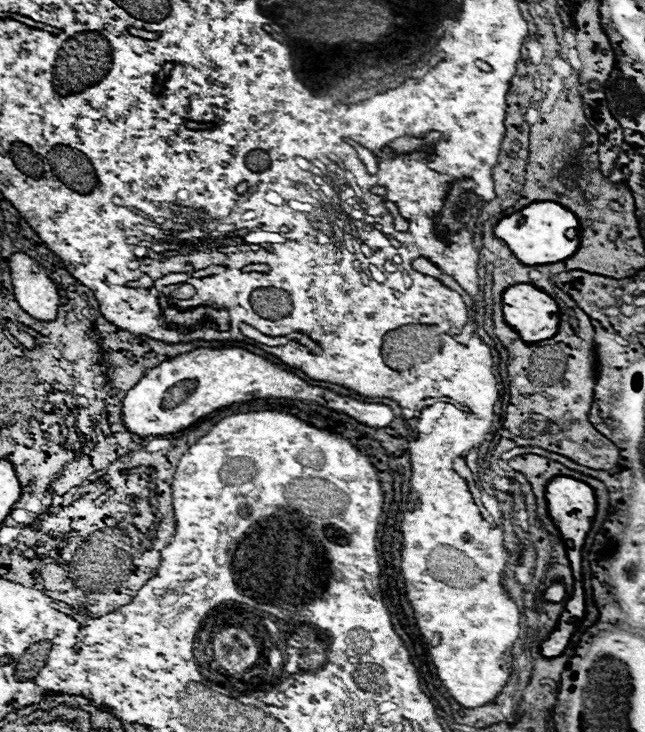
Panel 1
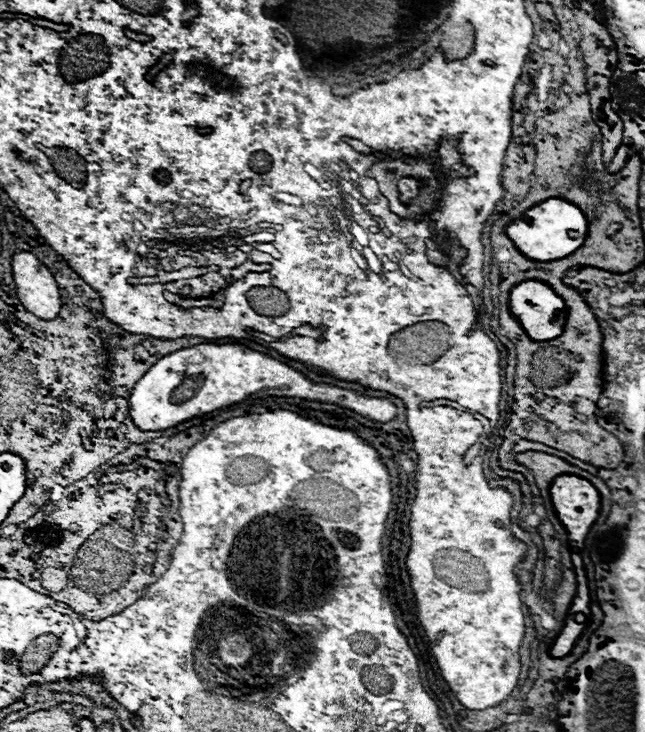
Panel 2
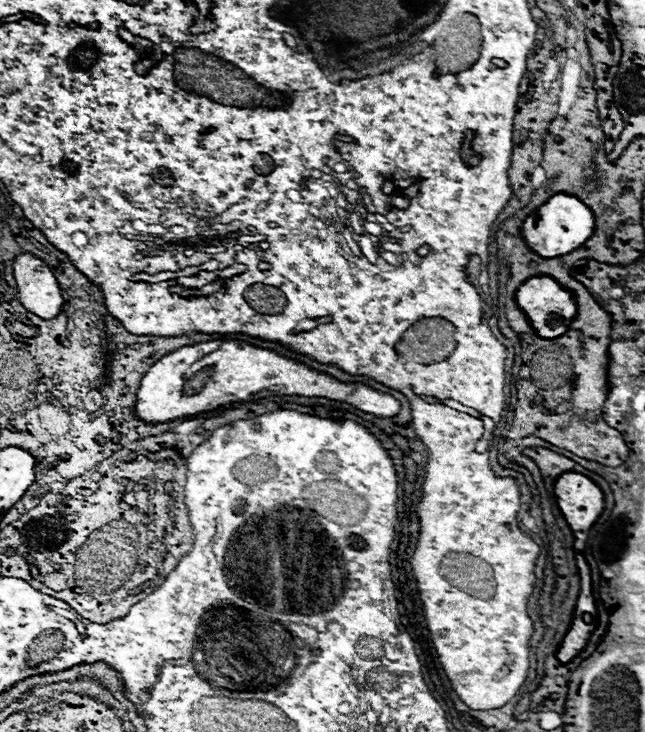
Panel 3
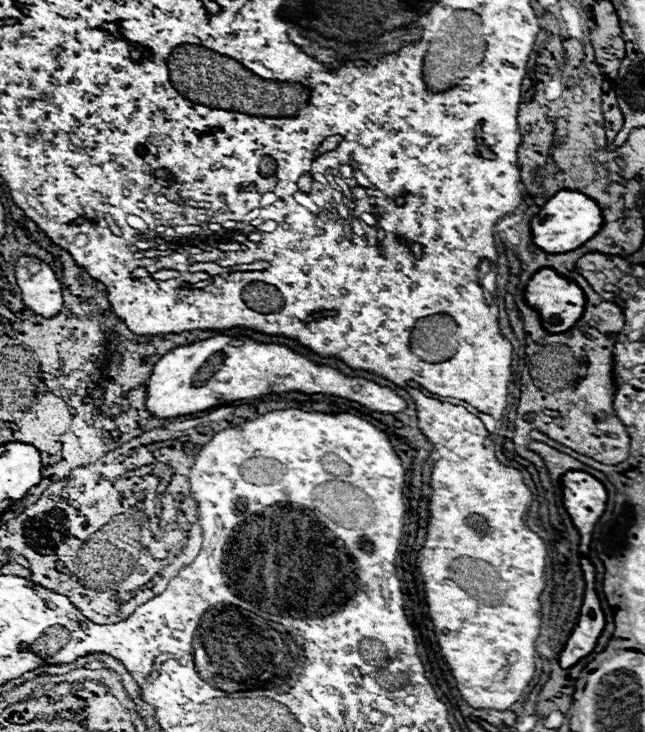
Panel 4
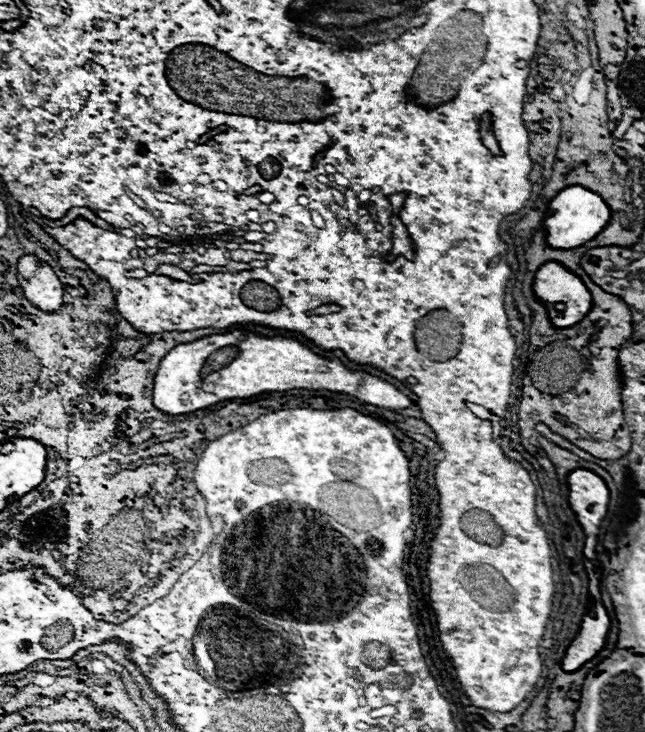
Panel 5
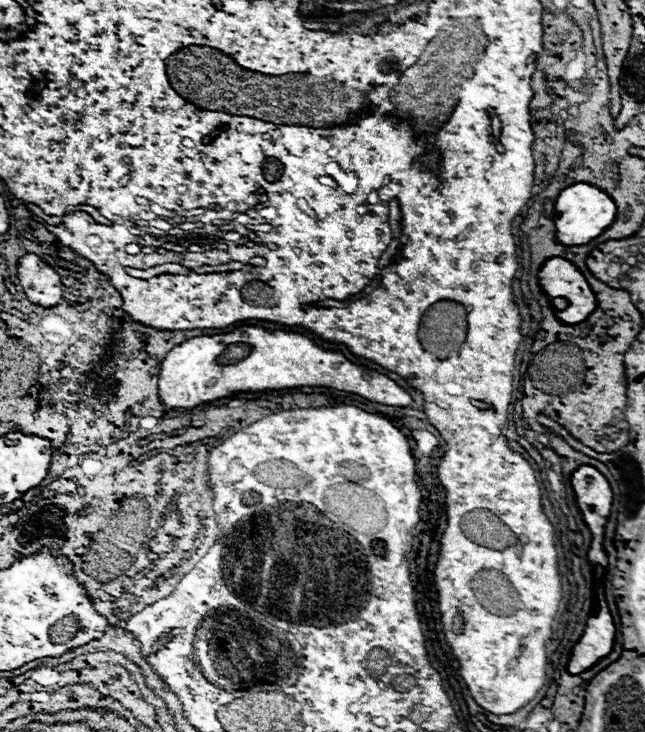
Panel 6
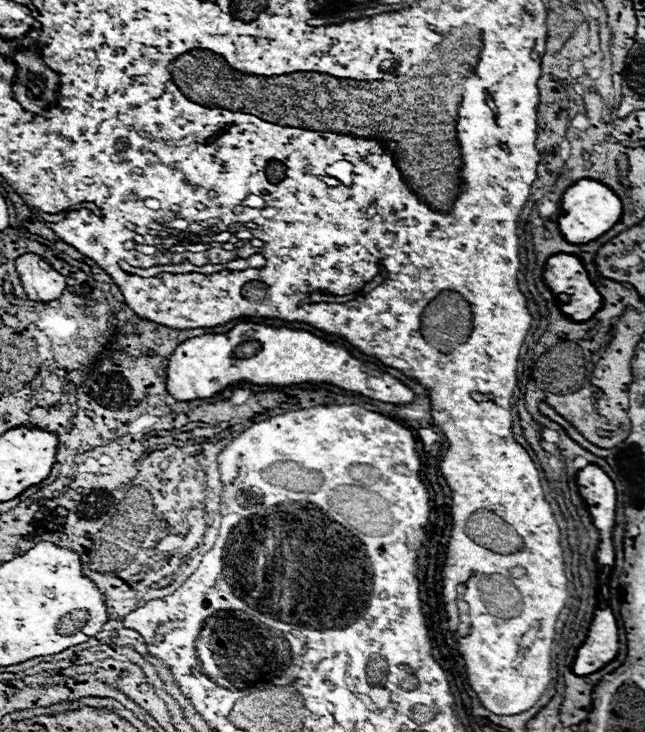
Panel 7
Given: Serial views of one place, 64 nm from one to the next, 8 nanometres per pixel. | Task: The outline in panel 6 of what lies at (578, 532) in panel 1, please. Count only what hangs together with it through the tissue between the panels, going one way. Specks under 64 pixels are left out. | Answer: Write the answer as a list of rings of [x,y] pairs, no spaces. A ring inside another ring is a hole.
[[[580,466],[570,476],[574,500],[582,512],[584,524],[592,532],[588,560],[594,564],[606,564],[606,552],[602,550],[604,524],[612,510],[612,490],[608,480],[592,466]]]

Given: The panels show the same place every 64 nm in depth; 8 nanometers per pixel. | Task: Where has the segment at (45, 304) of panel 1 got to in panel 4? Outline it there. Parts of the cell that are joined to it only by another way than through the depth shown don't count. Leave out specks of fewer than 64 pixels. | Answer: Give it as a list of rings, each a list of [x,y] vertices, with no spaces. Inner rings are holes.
[[[20,256],[16,260],[16,280],[22,292],[22,302],[32,312],[52,318],[62,310],[62,284],[52,268],[40,258]]]

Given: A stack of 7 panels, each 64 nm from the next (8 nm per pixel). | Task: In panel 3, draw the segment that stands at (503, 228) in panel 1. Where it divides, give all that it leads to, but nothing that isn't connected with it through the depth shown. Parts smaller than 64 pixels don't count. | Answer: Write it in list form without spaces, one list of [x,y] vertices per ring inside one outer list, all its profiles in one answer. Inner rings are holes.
[[[556,194],[548,198],[540,208],[528,214],[520,226],[520,234],[526,246],[542,258],[556,258],[574,252],[592,236],[592,232],[594,232],[592,212],[576,196],[568,196],[568,194]]]

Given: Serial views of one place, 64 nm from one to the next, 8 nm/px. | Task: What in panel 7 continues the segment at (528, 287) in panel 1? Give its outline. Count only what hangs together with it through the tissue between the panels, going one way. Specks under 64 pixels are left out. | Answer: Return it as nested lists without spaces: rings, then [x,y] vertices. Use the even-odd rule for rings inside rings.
[[[556,254],[544,264],[544,284],[554,296],[566,294],[570,300],[562,306],[562,314],[574,322],[584,322],[602,306],[602,296],[596,292],[590,276],[578,256]]]

